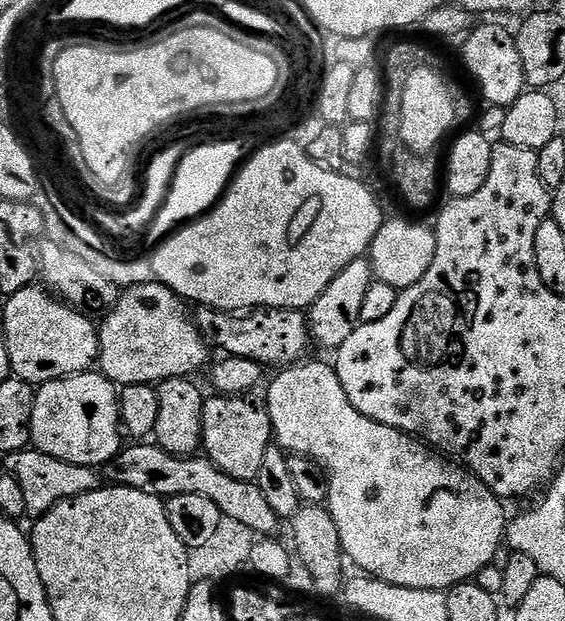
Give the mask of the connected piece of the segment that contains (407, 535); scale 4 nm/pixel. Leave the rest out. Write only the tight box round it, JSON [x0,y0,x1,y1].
[265,361,508,591]

